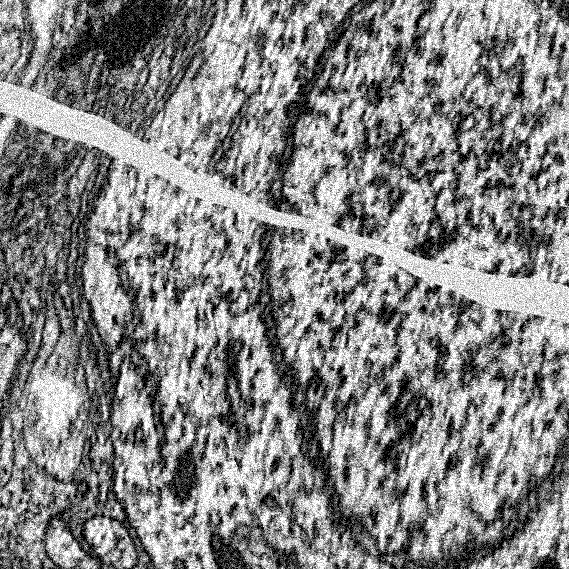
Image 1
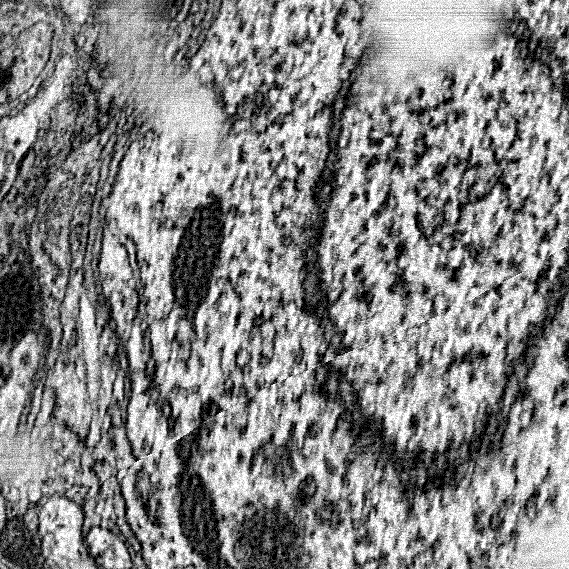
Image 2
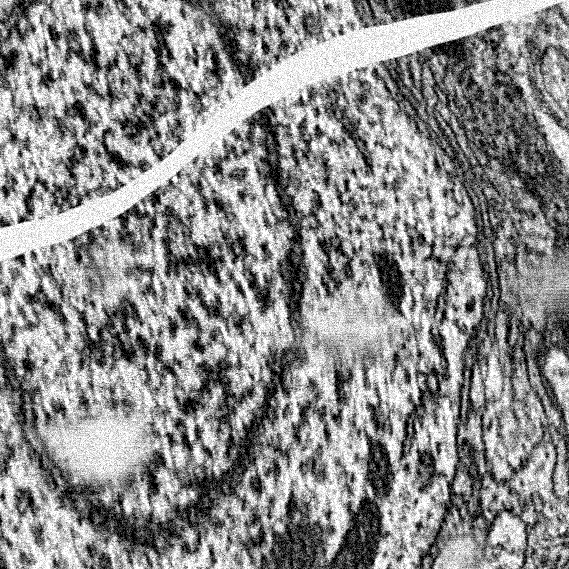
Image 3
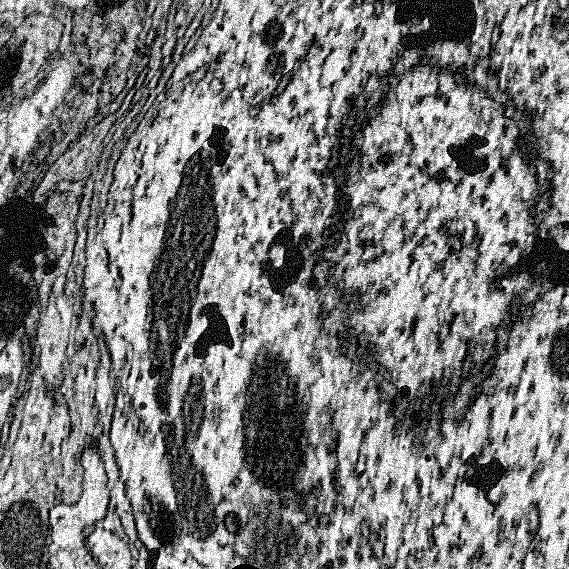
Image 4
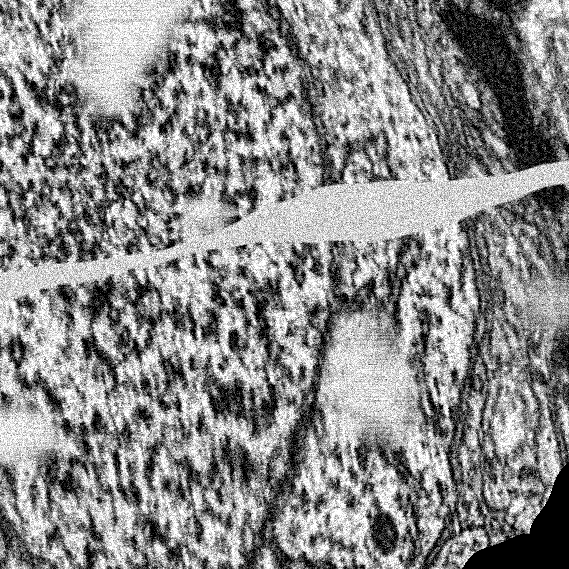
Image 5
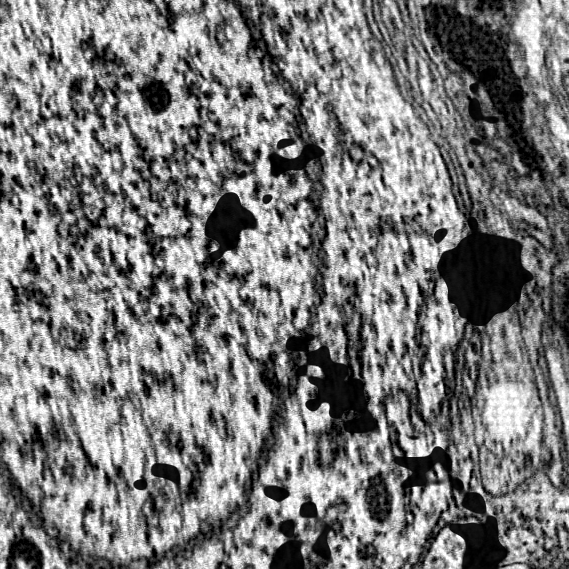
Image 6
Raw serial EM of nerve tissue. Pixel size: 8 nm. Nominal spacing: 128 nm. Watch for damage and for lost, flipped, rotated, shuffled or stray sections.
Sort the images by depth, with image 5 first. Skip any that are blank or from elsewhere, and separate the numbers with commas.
5, 6, 1, 3, 2, 4

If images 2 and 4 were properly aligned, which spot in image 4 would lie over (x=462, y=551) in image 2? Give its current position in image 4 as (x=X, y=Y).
(x=465, y=553)

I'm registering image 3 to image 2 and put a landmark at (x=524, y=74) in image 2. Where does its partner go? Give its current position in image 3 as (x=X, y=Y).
(x=47, y=60)

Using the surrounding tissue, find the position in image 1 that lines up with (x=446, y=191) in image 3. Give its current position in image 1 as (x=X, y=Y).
(x=116, y=184)

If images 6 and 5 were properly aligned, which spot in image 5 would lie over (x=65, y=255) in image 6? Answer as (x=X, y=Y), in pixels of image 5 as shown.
(x=64, y=251)

